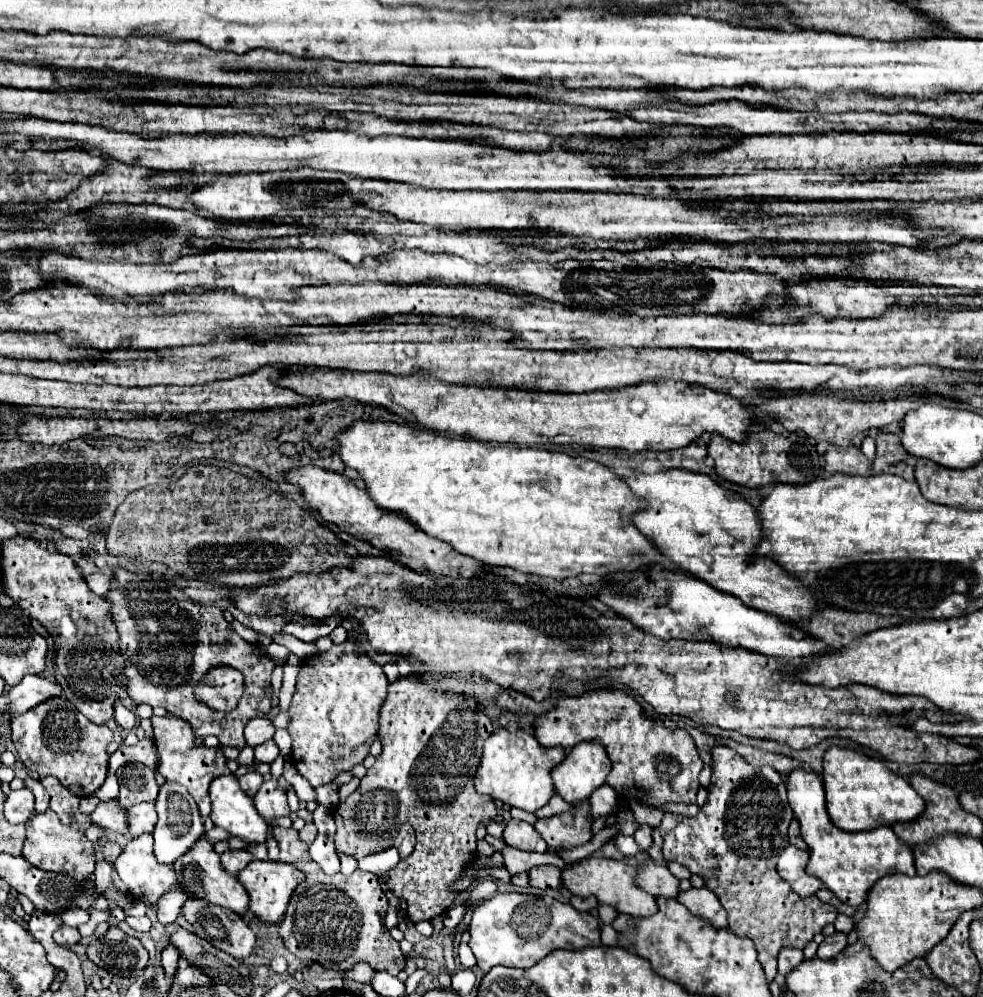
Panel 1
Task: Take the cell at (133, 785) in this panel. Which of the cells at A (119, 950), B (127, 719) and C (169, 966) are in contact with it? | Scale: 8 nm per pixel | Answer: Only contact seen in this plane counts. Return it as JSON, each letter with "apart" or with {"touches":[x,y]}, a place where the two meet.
{"A":"apart","B":"apart","C":"apart"}

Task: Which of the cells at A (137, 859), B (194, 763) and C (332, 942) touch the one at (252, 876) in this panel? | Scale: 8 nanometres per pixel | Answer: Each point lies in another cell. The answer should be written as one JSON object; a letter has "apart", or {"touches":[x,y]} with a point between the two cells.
{"A":"apart","B":"apart","C":{"touches":[295,888]}}

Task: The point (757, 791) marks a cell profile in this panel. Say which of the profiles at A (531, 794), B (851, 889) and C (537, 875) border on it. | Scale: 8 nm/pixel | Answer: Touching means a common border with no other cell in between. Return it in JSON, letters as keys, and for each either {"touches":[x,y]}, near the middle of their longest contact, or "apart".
{"A":"apart","B":{"touches":[787,797]},"C":"apart"}

